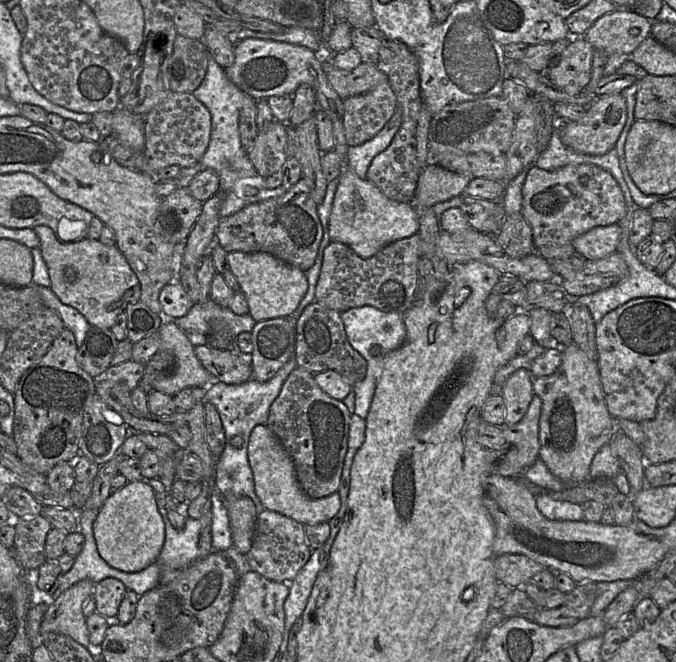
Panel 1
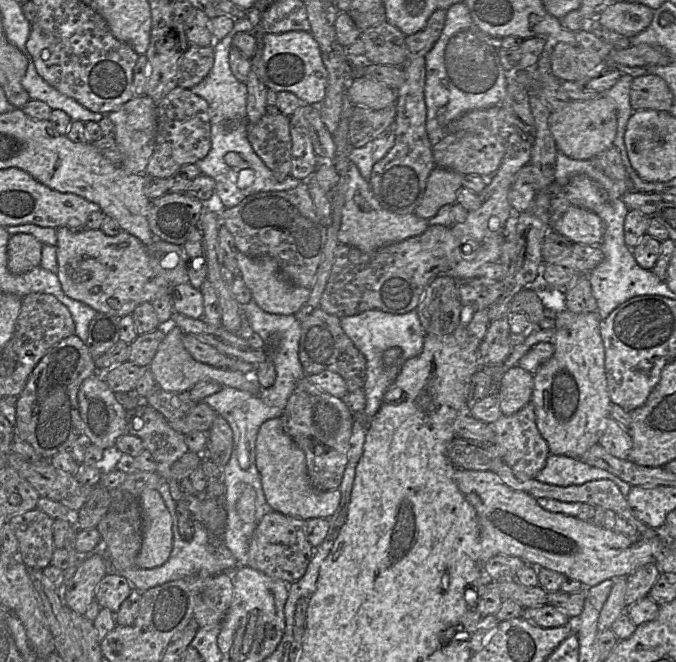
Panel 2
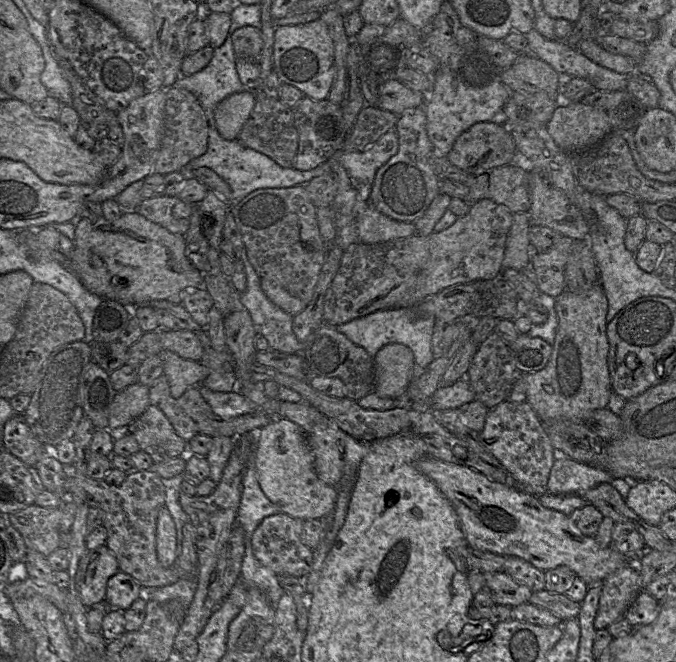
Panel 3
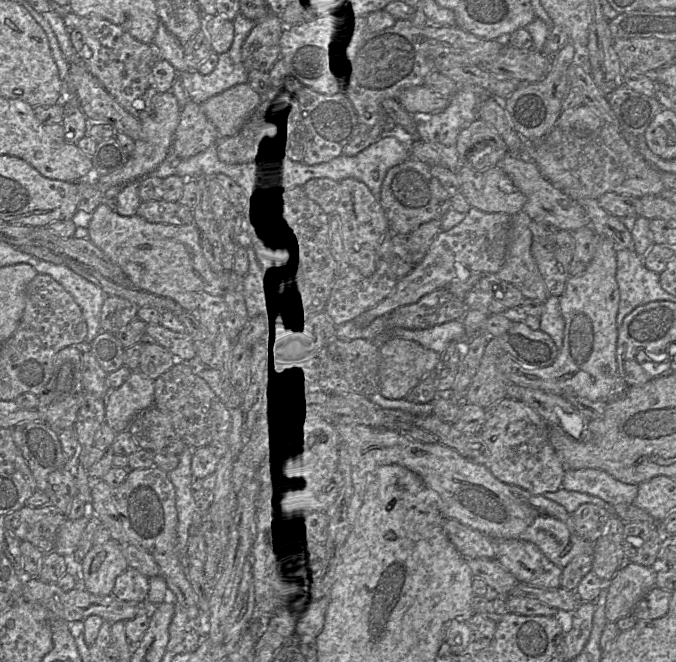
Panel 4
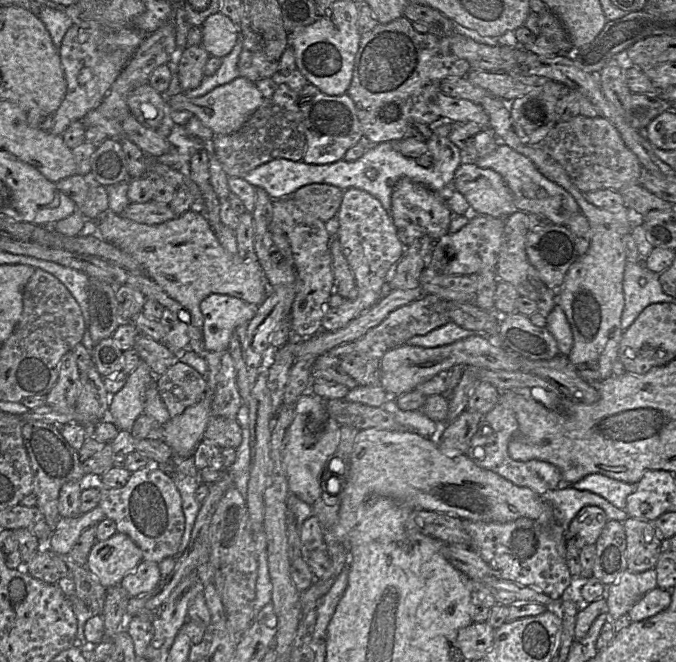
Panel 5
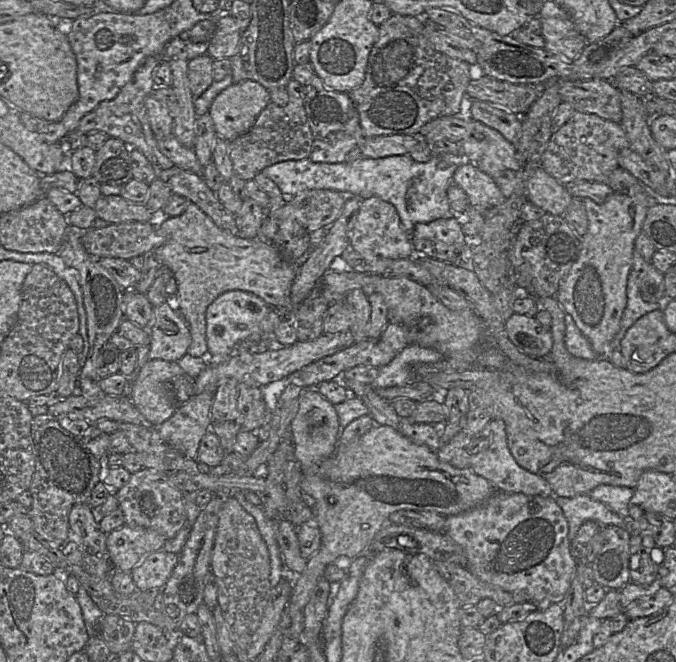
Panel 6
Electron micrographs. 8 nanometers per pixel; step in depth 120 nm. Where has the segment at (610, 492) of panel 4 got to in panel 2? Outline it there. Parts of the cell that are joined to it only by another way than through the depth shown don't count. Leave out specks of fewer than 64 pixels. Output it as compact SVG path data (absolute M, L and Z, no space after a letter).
M549 454L544 468L534 479L561 487L582 485L592 480L609 479L619 487L626 498L632 488L629 483L604 469L586 464L579 458L565 455Z

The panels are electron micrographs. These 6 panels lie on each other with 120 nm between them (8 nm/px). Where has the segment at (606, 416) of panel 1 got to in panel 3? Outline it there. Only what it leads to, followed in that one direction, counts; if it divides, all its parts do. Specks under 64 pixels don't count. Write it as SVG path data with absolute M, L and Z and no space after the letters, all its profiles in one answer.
M600 282L583 294L565 290L555 298L558 328L548 364L540 371L522 373L526 401L544 419L586 422L597 409L608 406L612 382L608 367L608 300Z

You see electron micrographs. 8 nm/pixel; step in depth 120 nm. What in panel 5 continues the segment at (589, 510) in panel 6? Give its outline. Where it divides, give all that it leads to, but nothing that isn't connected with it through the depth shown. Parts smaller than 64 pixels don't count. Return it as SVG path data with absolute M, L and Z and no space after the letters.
M562 485L542 497L552 504L556 512L556 520L565 531L578 512L586 506L601 508L608 520L623 523L629 517L625 510L614 507L601 496L588 491L577 490L571 485Z

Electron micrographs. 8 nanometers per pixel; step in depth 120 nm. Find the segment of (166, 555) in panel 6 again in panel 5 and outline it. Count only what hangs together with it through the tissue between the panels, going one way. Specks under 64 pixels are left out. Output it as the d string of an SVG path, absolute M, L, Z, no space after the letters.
M143 560L121 580L120 586L132 598L151 592L161 579L159 563Z

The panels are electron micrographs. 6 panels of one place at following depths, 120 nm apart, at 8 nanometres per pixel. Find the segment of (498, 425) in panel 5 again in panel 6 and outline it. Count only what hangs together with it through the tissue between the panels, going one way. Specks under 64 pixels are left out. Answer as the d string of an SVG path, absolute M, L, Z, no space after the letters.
M492 418L485 427L476 434L469 445L470 468L487 479L498 491L553 496L550 484L541 476L534 474L517 464L508 447L505 423L502 419Z

